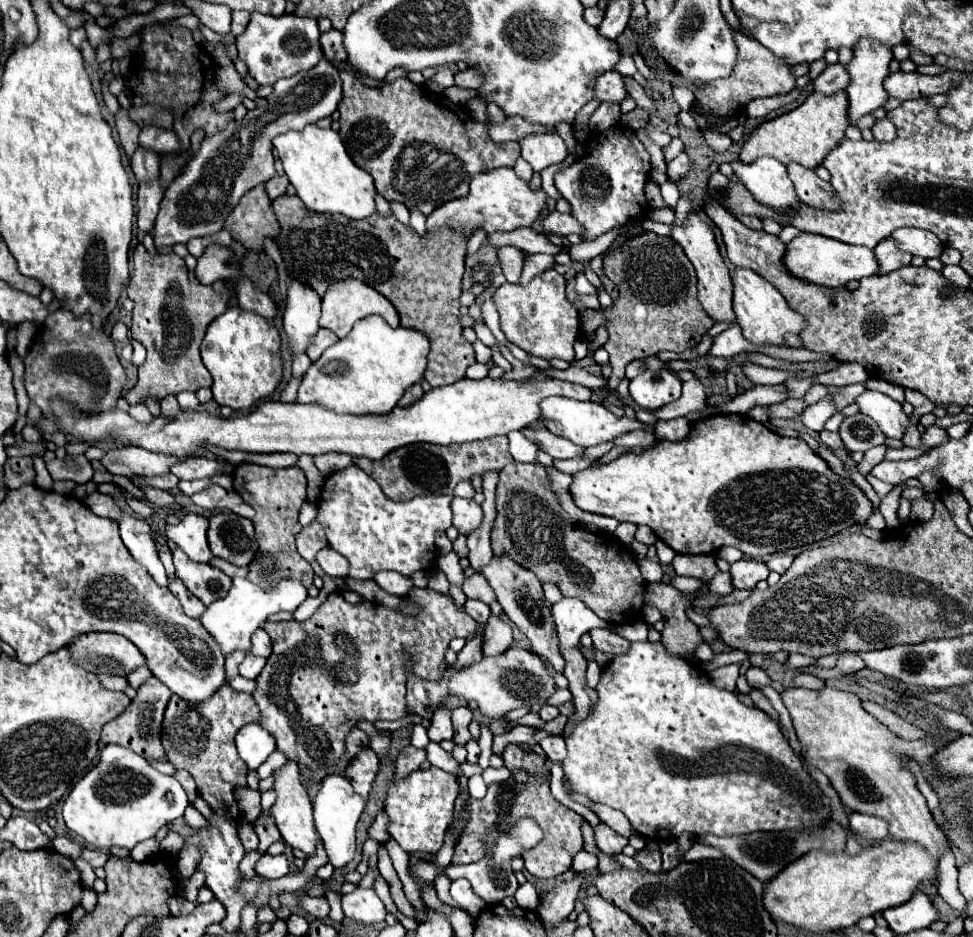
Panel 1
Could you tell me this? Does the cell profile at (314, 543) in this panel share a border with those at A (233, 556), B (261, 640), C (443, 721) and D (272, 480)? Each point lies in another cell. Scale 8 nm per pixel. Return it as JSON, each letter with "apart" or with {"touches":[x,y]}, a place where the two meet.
{"A":"apart","B":"apart","C":"apart","D":{"touches":[297,549]}}

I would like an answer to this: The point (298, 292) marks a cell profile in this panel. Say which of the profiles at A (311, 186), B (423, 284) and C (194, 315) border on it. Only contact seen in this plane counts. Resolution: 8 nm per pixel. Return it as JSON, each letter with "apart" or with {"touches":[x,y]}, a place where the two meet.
{"A":"apart","B":{"touches":[306,286]},"C":"apart"}

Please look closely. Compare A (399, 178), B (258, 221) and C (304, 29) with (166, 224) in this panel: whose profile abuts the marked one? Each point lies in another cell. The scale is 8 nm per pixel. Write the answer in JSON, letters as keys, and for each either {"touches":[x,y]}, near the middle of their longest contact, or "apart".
{"A":{"touches":[342,88]},"B":{"touches":[239,201]},"C":{"touches":[297,73]}}

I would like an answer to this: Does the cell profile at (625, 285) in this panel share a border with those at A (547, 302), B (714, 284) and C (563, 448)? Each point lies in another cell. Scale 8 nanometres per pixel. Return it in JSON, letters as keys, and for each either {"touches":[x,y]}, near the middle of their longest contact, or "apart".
{"A":{"touches":[580,323]},"B":{"touches":[696,277]},"C":"apart"}

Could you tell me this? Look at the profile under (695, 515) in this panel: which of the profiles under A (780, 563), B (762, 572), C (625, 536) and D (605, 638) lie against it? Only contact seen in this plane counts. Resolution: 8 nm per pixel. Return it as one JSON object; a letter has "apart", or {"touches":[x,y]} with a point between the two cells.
{"A":{"touches":[773,553]},"B":{"touches":[753,558]},"C":{"touches":[629,522]},"D":"apart"}

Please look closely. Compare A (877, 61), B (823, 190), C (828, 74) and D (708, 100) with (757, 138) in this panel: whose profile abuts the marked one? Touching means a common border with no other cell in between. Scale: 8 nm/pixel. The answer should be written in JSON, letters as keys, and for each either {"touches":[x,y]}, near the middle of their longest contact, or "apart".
{"A":{"touches":[847,107]},"B":{"touches":[801,164]},"C":{"touches":[829,94]},"D":"apart"}

